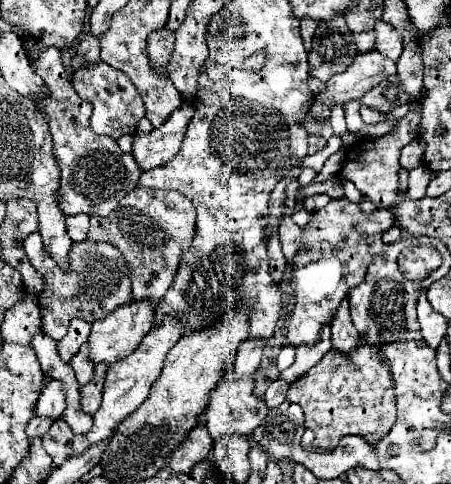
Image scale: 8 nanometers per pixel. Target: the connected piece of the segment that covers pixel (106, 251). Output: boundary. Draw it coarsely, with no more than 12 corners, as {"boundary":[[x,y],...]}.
{"boundary":[[24,241],[44,275],[42,329],[60,341],[68,323],[102,319],[130,301],[128,267],[114,245],[82,241],[70,271]]}

